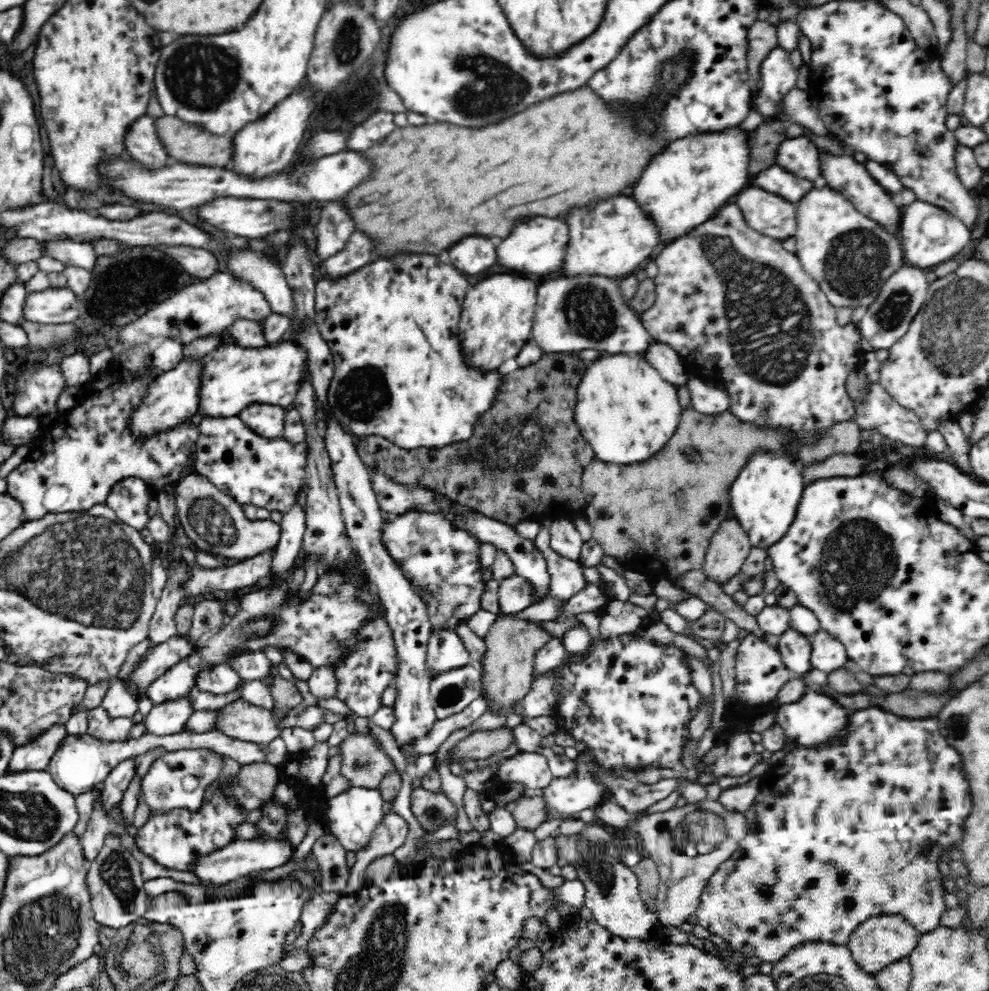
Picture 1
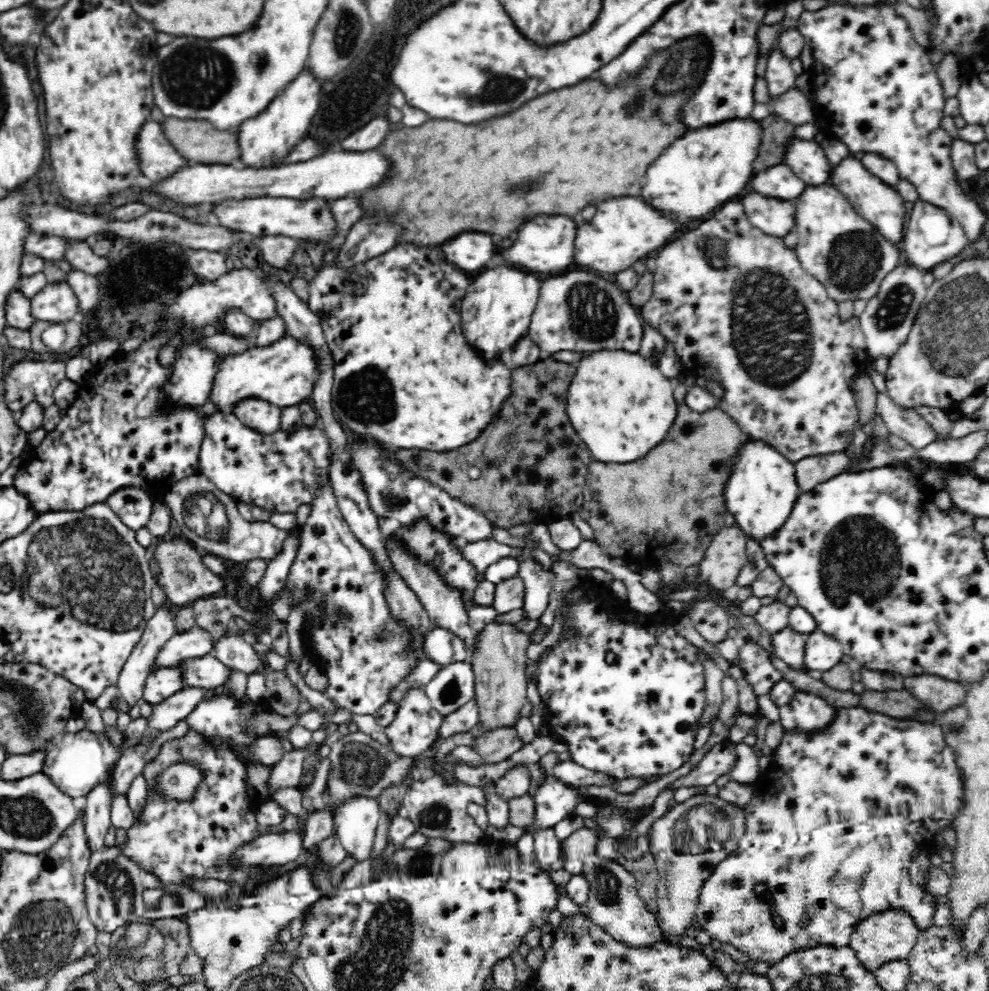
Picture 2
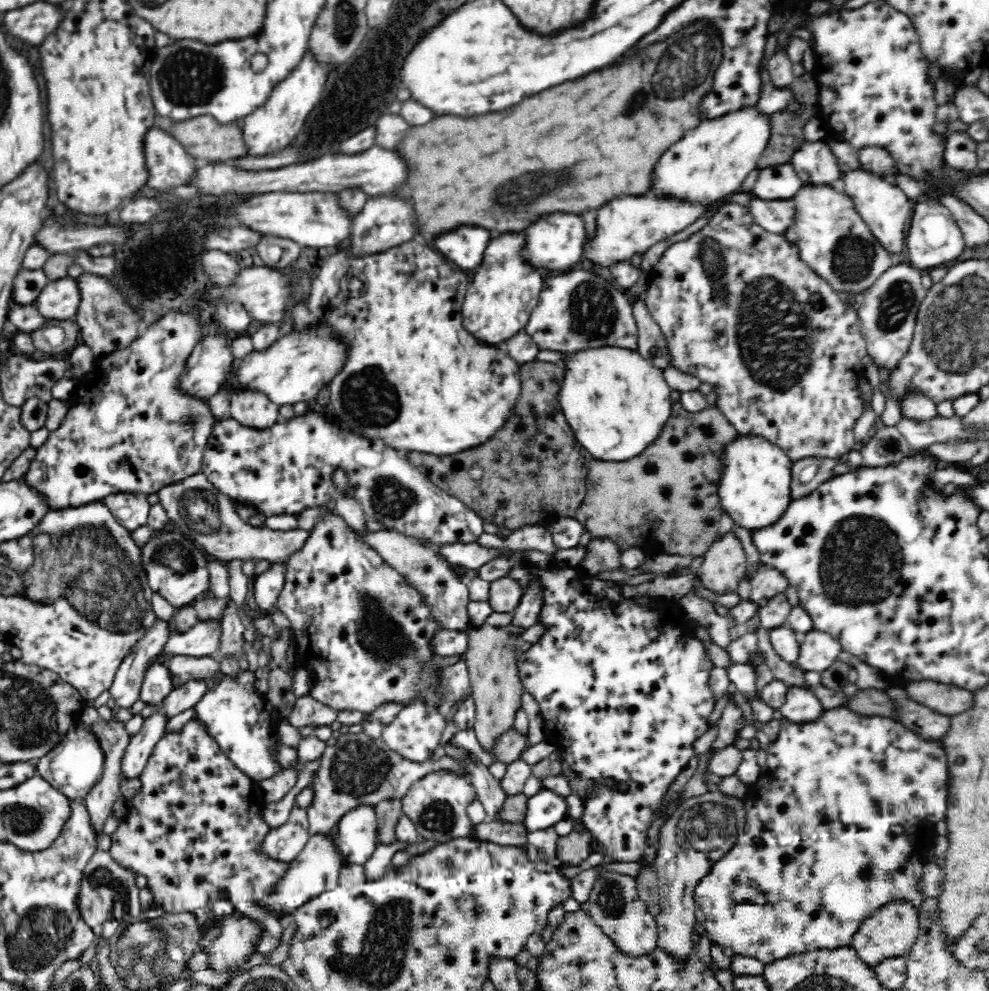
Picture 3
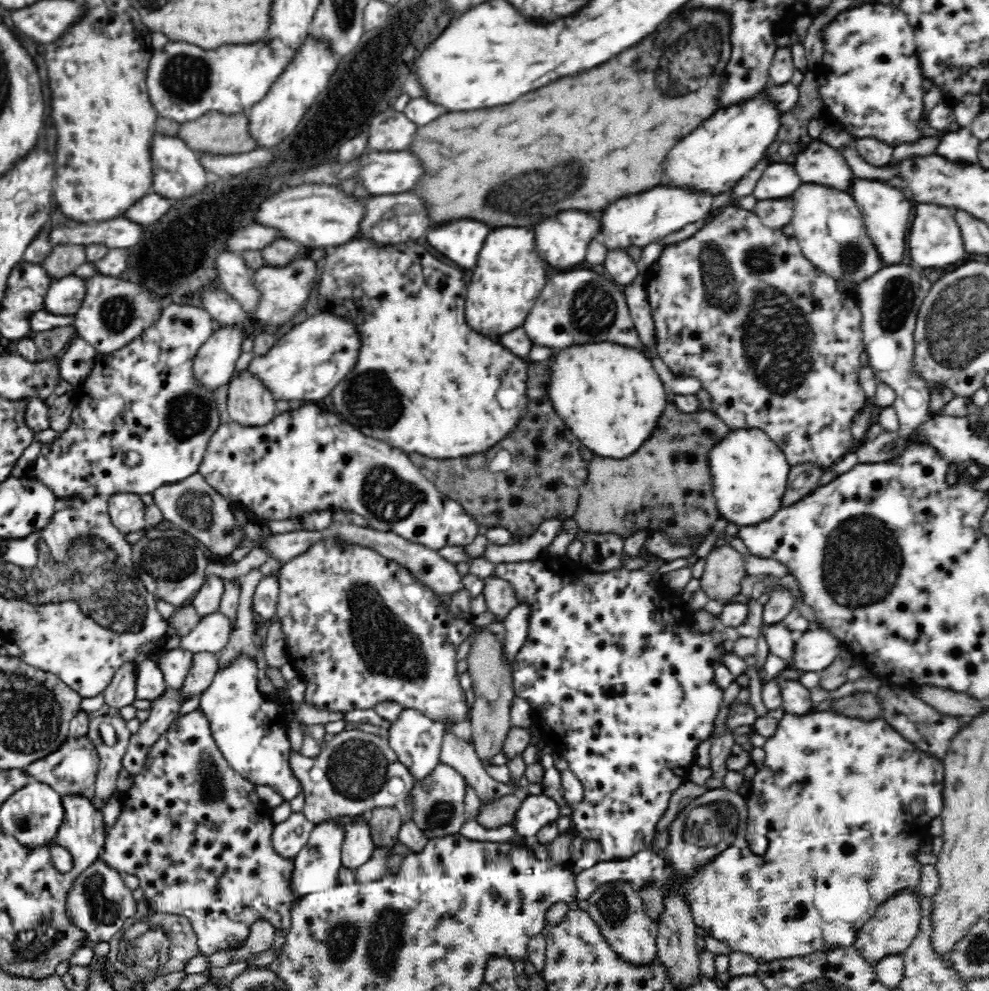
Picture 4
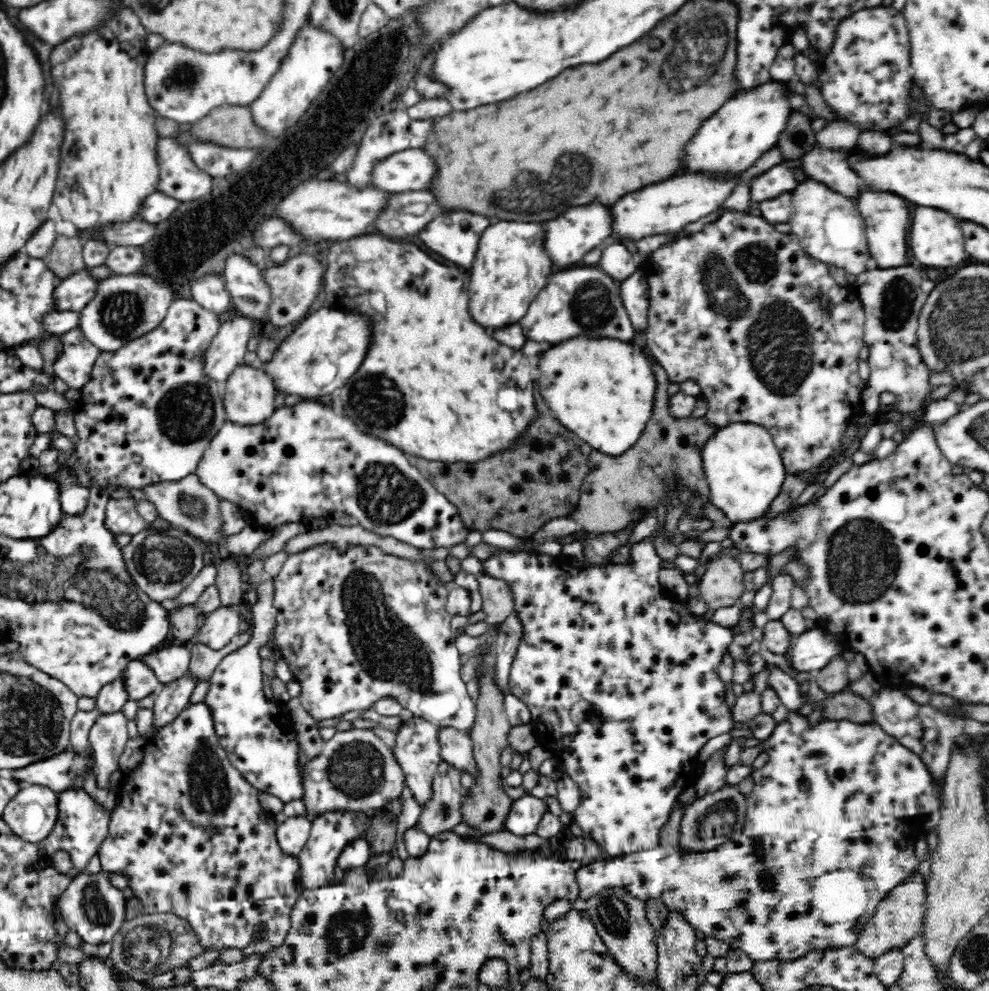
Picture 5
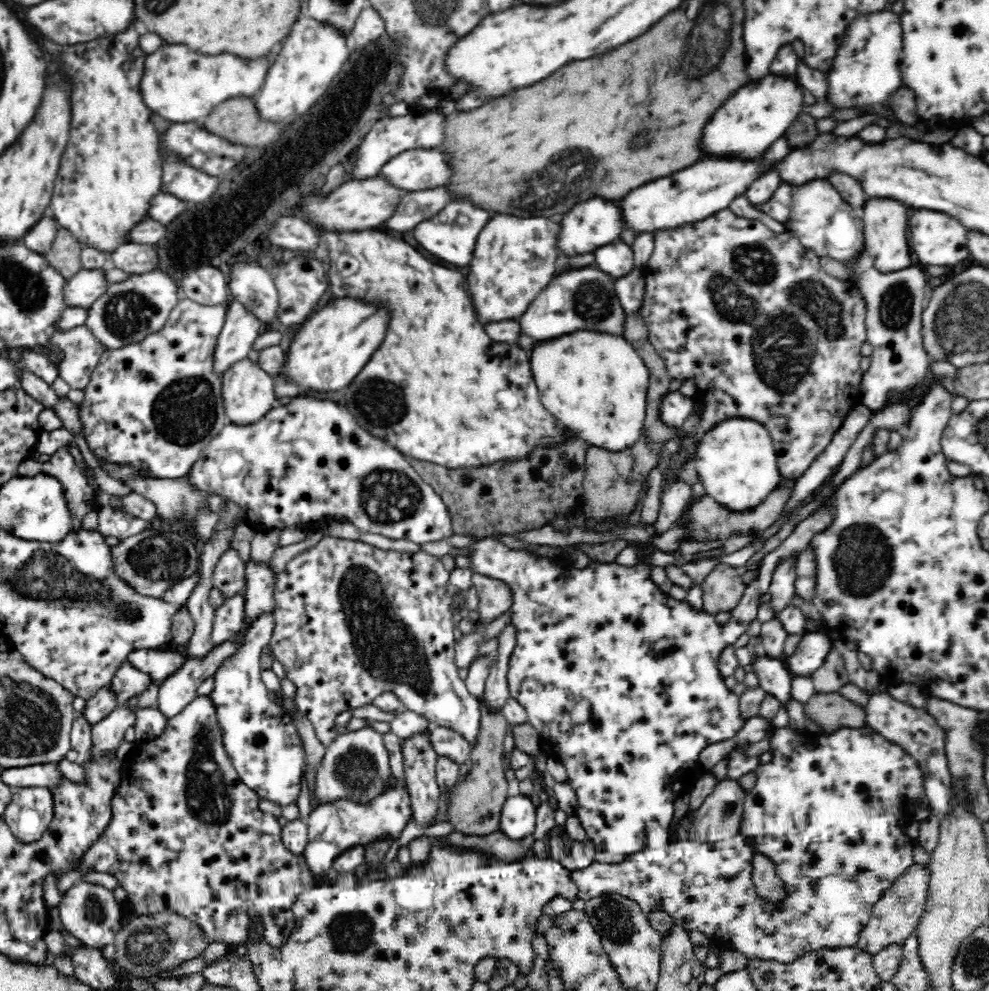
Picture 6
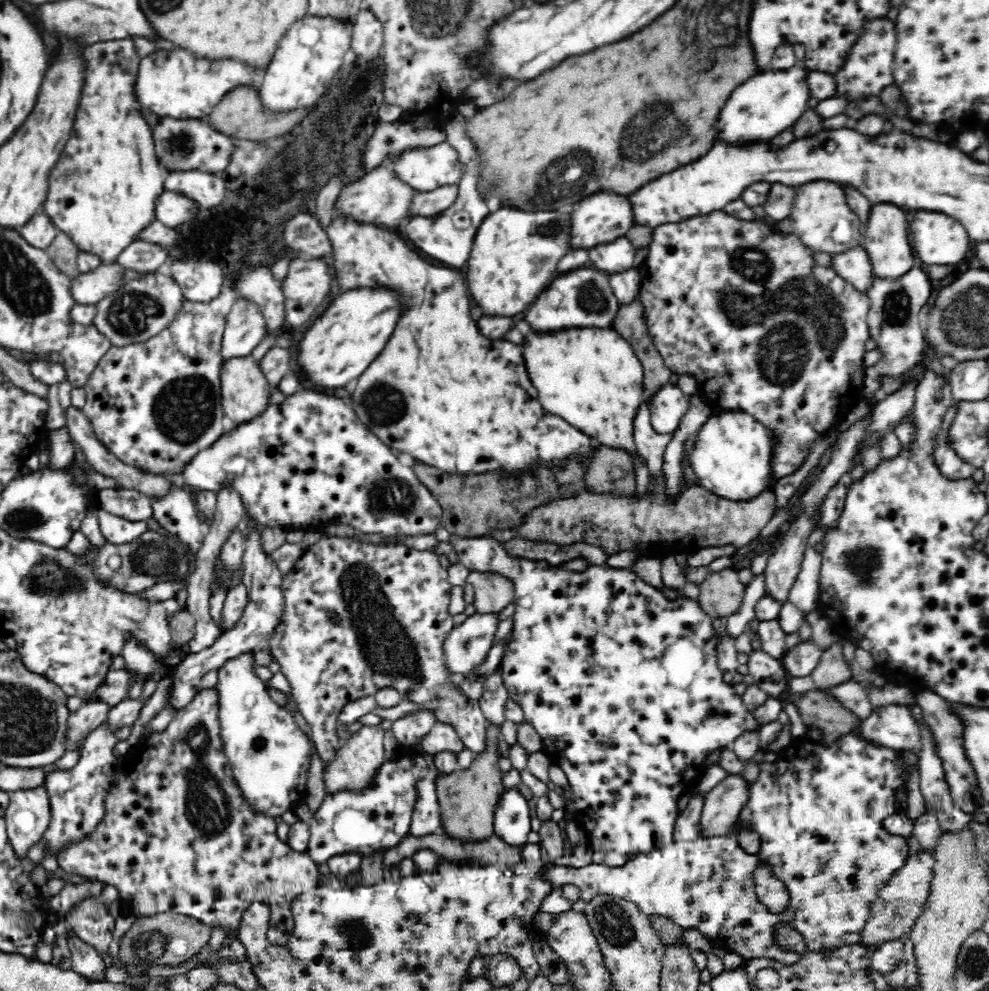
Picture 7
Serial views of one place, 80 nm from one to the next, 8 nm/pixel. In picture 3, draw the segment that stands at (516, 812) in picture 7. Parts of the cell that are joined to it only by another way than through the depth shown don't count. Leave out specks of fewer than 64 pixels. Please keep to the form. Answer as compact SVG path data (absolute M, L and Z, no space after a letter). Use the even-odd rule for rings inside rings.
M541 788L531 796L526 819L522 822L527 832L554 827L556 822L567 818L568 802L566 799L548 788Z

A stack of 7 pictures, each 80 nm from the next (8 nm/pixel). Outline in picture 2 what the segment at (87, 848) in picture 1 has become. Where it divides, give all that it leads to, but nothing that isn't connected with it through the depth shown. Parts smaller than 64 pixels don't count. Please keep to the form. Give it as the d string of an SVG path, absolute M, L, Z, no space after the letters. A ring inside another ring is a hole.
M109 776L107 780L98 784L94 790L91 790L87 796L87 804L85 809L85 819L84 819L84 834L86 835L86 842L90 852L98 851L103 847L103 842L106 842L106 834L110 830L111 826L111 804L112 798L109 793L109 788L107 782L109 781Z

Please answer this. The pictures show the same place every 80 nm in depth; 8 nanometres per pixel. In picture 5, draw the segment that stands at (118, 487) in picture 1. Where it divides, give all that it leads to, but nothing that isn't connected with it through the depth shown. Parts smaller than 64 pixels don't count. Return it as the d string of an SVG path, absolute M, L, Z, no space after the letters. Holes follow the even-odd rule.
M109 497L106 508L106 526L116 534L135 535L146 529L148 523L138 513L134 497Z

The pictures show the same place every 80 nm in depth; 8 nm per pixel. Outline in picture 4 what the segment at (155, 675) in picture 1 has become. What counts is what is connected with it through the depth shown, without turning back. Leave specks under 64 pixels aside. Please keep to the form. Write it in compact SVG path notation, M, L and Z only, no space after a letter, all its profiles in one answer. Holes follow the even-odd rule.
M216 611L201 617L200 622L188 634L170 639L167 646L177 647L193 654L217 653L228 644L229 640L228 619Z

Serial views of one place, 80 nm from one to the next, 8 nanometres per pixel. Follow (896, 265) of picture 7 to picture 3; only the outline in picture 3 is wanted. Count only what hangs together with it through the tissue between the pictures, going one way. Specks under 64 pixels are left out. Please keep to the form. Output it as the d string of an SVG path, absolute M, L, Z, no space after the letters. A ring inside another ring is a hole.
M846 168L842 170L842 184L854 207L860 212L860 217L868 224L874 237L884 245L890 254L897 257L904 252L904 228L912 216L912 208L908 204L908 197L897 185L884 182L880 176L866 172L864 168Z

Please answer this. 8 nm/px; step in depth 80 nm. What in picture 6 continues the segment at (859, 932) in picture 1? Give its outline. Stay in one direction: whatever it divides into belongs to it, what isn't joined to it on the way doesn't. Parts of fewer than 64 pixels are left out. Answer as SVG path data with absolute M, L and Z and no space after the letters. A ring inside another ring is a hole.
M923 864L910 866L893 886L882 894L882 898L873 906L870 920L860 932L856 947L872 956L879 954L891 945L902 945L916 933L920 918L925 911L928 896L929 870Z

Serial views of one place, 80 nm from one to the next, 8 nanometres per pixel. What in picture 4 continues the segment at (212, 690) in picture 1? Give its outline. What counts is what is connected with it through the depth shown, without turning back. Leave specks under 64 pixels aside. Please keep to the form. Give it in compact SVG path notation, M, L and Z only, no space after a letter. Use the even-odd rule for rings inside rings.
M165 646L155 658L165 675L167 686L172 690L180 691L194 667L193 653L180 650L177 647Z

